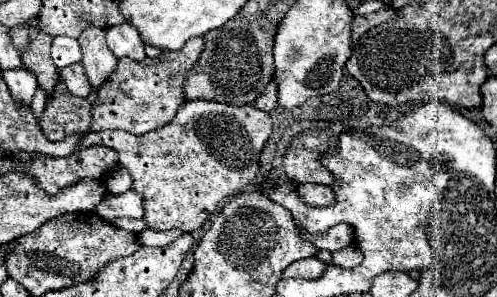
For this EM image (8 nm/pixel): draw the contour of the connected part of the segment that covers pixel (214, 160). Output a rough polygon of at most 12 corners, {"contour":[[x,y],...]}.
{"contour":[[186,101],[114,147],[154,231],[198,231],[256,183],[272,119]]}

